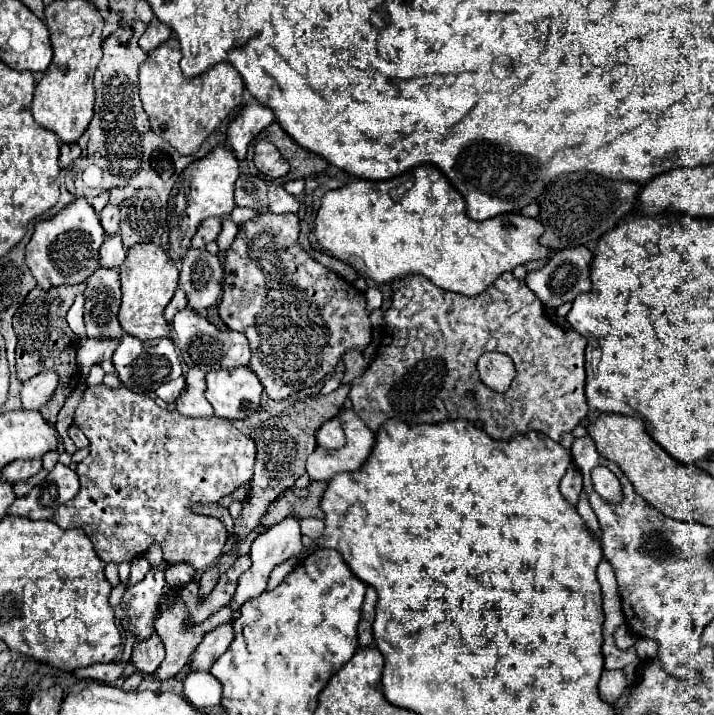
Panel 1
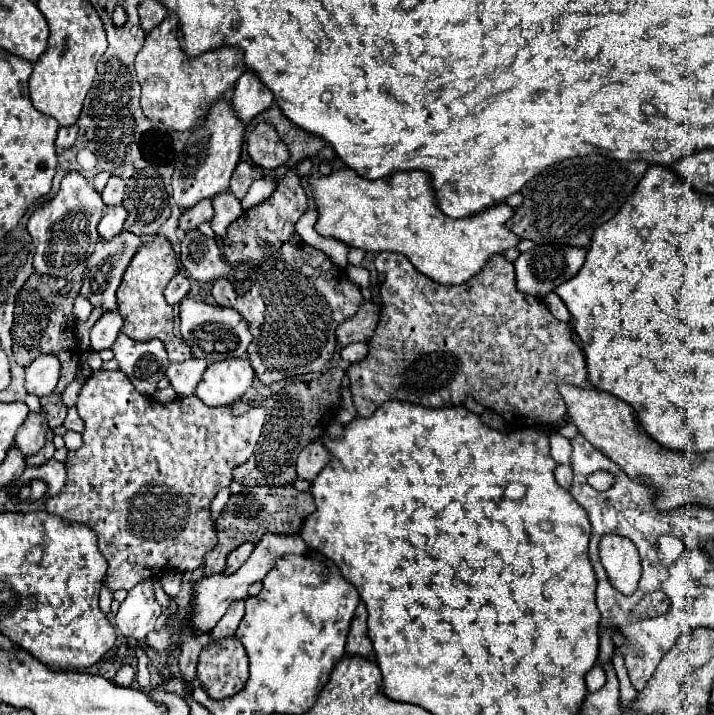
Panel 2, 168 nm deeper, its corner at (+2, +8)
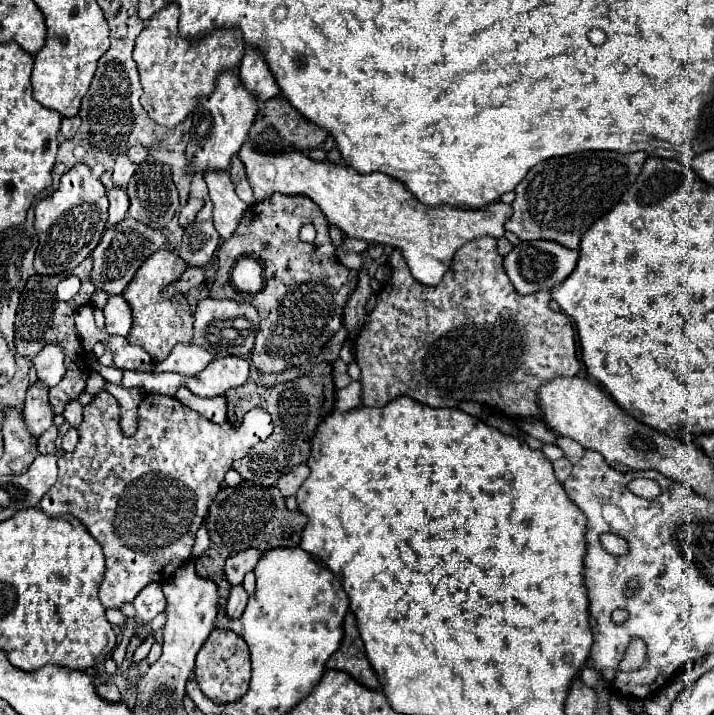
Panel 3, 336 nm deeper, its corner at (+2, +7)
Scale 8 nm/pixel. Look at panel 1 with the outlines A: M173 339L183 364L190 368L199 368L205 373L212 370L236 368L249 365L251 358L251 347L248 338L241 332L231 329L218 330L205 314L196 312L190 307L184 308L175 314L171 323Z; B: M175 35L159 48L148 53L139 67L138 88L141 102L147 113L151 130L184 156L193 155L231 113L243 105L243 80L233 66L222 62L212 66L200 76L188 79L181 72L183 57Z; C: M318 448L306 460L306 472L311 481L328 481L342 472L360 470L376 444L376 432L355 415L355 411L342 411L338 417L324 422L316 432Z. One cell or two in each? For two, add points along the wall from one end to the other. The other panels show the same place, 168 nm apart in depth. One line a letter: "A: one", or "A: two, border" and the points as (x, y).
A: one
B: one
C: two, border (339, 417), (345, 436), (345, 443), (333, 450), (318, 447)

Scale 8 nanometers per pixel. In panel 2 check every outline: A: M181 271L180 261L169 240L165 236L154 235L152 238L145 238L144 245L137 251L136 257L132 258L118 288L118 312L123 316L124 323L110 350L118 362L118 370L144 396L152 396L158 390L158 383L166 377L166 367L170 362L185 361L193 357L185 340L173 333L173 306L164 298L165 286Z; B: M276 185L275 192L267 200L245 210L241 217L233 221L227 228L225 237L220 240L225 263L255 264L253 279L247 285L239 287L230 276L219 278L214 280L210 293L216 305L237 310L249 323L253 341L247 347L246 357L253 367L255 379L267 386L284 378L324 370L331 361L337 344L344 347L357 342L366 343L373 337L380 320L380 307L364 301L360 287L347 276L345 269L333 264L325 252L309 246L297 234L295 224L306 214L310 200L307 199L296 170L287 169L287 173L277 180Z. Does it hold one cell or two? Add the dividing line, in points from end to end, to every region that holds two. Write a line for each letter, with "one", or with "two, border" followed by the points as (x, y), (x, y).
A: two, border (121, 333), (137, 341), (148, 341), (153, 338), (159, 340), (170, 361)
B: two, border (363, 300), (354, 313), (336, 328), (335, 338), (338, 343)

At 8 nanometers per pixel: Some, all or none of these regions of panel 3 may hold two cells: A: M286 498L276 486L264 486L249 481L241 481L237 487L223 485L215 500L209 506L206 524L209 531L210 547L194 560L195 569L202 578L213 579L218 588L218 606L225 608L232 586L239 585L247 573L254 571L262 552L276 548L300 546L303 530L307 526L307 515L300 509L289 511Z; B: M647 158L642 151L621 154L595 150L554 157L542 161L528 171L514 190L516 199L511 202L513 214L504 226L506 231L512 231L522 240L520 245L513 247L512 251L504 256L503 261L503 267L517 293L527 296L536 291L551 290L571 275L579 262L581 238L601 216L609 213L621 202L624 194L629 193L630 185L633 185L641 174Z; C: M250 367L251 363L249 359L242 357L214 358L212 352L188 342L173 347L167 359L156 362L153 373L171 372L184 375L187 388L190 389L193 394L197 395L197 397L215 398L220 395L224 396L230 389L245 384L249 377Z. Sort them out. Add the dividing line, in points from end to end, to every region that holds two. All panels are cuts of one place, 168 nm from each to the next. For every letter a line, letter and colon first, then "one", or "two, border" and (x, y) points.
A: two, border (261, 552), (254, 546), (247, 547), (233, 553), (224, 562), (225, 578), (232, 585)
B: two, border (522, 241), (536, 239), (554, 240), (568, 248), (577, 250)
C: two, border (213, 357), (208, 365), (196, 375), (185, 377)

